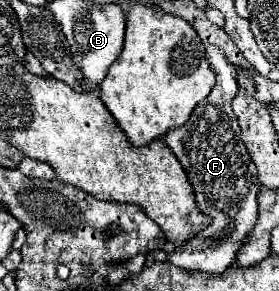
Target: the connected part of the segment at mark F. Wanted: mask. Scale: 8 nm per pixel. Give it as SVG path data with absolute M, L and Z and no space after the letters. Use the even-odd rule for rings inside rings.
M207 45L205 55L217 77L217 83L213 91L195 107L191 119L183 127L165 135L165 143L185 167L185 173L195 189L199 209L209 213L213 223L203 229L201 235L189 239L181 249L175 249L171 255L167 255L167 261L187 271L223 273L235 263L239 243L243 243L247 231L251 231L251 223L255 223L257 183L255 165L247 155L237 117L231 109L231 101L239 91L237 69L215 45Z

